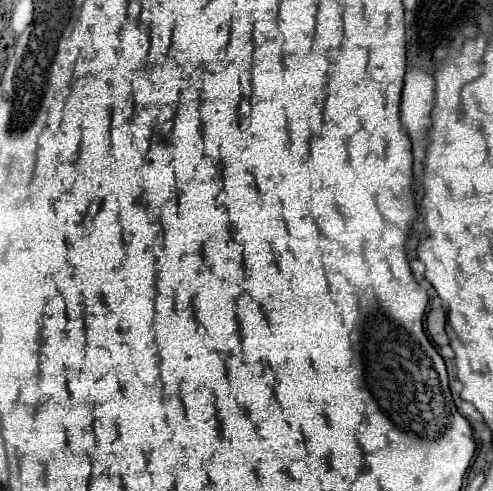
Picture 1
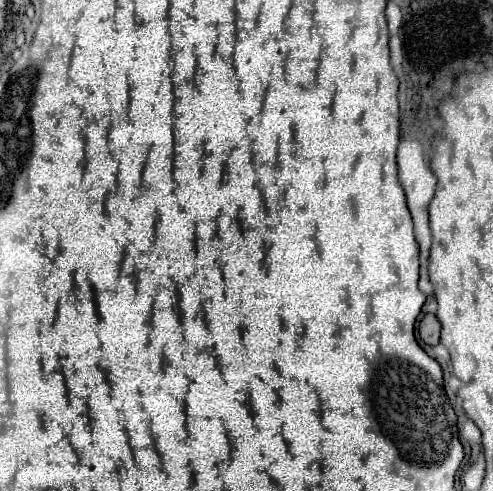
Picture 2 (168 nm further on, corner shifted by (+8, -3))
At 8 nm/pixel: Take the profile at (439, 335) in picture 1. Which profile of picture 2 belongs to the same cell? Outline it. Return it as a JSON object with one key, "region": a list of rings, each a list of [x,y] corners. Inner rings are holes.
{"region":[[[426,313],[420,321],[418,333],[426,345],[438,345],[440,343],[440,321],[436,319],[436,315]]]}

